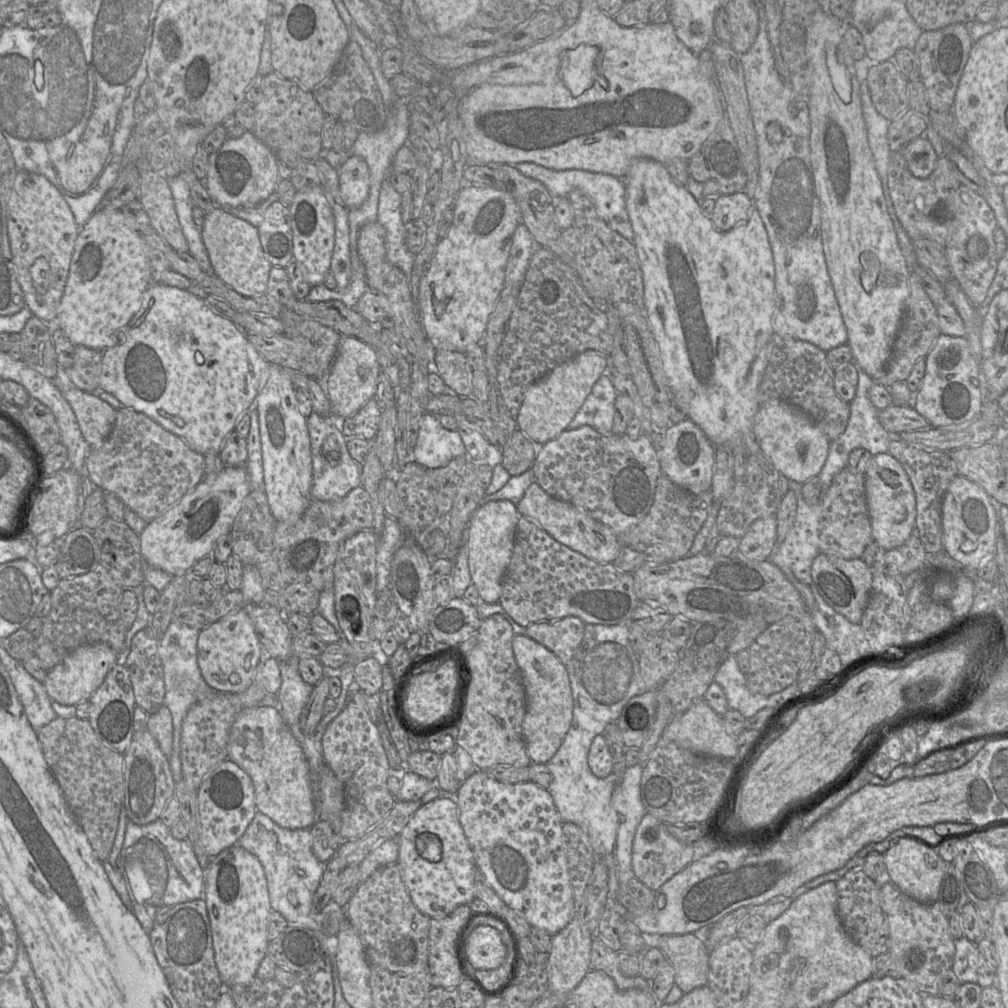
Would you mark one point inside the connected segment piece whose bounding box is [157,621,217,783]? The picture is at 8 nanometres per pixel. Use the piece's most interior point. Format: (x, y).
(184, 684)

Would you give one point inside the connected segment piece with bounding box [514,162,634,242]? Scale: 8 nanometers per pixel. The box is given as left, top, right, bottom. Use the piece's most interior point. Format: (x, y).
(607, 193)

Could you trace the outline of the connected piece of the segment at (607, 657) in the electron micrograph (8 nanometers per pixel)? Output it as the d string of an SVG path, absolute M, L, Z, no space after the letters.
M629 622L585 624L583 639L565 667L573 696L573 717L558 751L545 763L552 774L548 791L562 821L577 824L588 835L595 854L608 870L608 899L618 902L621 884L635 877L632 844L637 827L646 814L640 794L643 764L626 767L623 773L611 772L605 778L598 778L589 768L588 754L593 739L609 723L617 722L626 703L647 691L638 658L629 643Z

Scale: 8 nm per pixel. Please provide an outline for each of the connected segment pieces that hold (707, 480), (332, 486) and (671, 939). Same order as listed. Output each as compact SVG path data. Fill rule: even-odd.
M687 418L668 424L664 429L664 445L657 450L661 473L677 486L699 494L711 489L716 450L701 428Z
M312 412L307 417L312 458L311 500L336 501L352 489L361 486L361 464L354 461L347 448L347 439L333 423L333 415L322 416Z
M694 933L661 935L657 942L675 969L675 984L685 993L707 985L710 949Z

